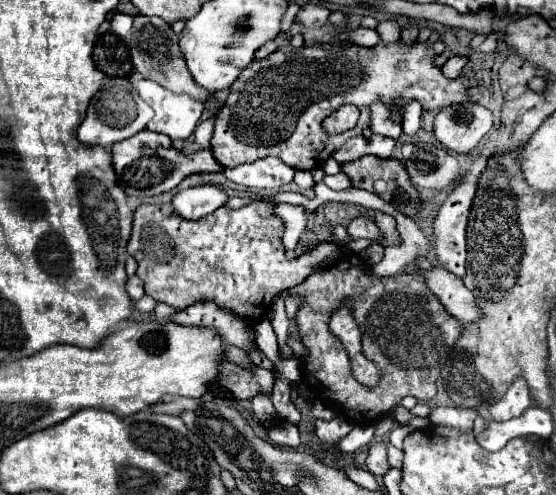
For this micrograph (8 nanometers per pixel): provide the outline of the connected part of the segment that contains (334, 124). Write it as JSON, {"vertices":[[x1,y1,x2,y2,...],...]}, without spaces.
{"vertices":[[343,105,339,111,335,111,331,117,323,121,323,129,329,135,337,135,351,129,357,123,357,119,359,119,359,109,355,109,353,105]]}

